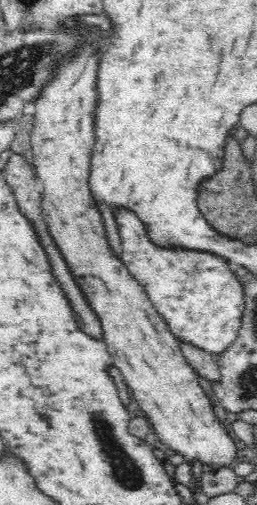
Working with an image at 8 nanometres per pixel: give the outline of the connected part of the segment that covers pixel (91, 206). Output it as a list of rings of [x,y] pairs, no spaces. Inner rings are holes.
[[[101,27],[93,28],[89,36],[85,36],[85,44],[77,48],[77,56],[65,60],[45,88],[36,96],[31,107],[35,114],[34,129],[31,140],[34,152],[33,165],[37,180],[43,185],[42,212],[51,237],[55,240],[59,251],[69,266],[77,285],[85,295],[85,300],[101,320],[103,340],[113,355],[113,363],[127,386],[131,388],[135,402],[147,412],[151,422],[155,424],[157,434],[169,446],[173,446],[183,456],[191,458],[191,462],[205,462],[222,467],[232,466],[238,461],[237,443],[234,436],[227,436],[227,430],[221,427],[214,413],[210,397],[199,385],[199,374],[193,370],[191,363],[181,351],[182,340],[171,333],[169,323],[153,306],[151,297],[135,279],[129,268],[121,261],[121,256],[113,250],[103,219],[101,208],[91,189],[91,160],[97,148],[97,110],[99,110],[99,72],[101,72],[101,56],[103,40],[107,31]]]

